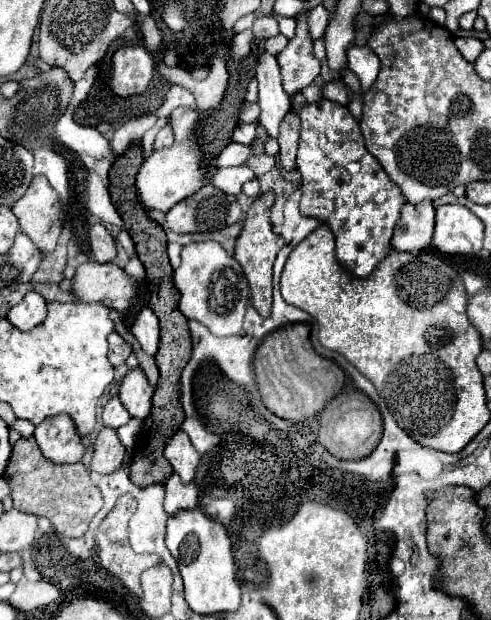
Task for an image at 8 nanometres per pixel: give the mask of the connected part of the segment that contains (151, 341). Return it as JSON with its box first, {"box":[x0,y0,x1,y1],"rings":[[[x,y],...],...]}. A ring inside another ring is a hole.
{"box":[131,308,159,356],"rings":[[[143,308],[131,328],[131,334],[139,340],[143,352],[149,356],[157,354],[159,348],[159,320],[151,308]]]}

